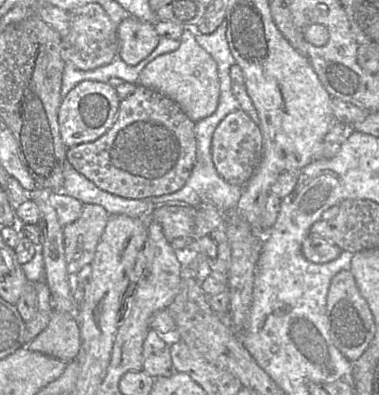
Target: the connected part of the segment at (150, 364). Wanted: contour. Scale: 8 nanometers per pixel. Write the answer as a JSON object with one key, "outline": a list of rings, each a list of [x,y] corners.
{"outline":[[[149,327],[143,342],[143,371],[153,378],[170,376],[173,369],[170,344],[161,337],[162,333]]]}

